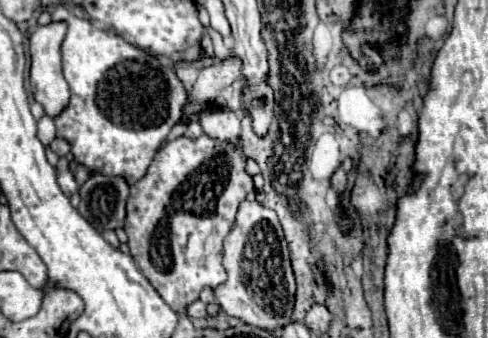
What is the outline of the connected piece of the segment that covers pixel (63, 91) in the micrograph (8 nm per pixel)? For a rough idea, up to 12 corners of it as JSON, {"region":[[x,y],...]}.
{"region":[[66,23],[30,35],[30,87],[48,117],[70,101],[60,43]]}

